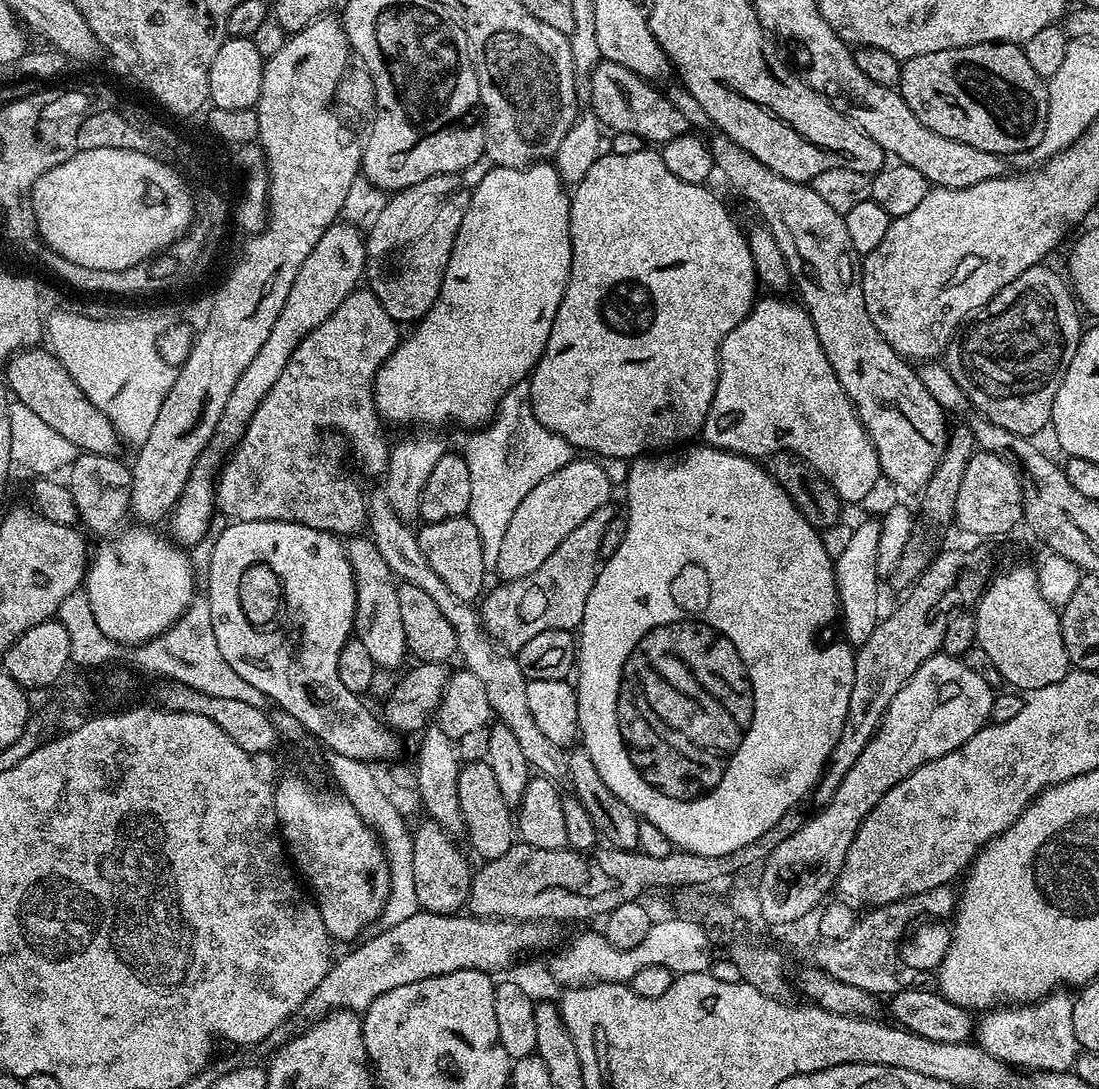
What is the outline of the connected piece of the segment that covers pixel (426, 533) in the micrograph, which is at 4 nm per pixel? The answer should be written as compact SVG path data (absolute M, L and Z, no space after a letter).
M468 515L446 518L444 522L433 524L421 523L416 532L416 538L422 554L426 556L426 561L430 562L431 570L446 582L447 589L455 597L469 602L481 599L485 591L484 575L486 575L482 562L482 538L478 538L478 529Z

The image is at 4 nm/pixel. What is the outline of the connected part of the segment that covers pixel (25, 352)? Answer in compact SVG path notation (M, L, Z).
M33 346L30 348L25 348L16 353L15 356L11 357L7 361L6 367L8 367L8 381L6 381L6 387L13 397L20 403L22 406L30 406L30 410L34 410L34 414L38 414L38 418L42 418L42 422L46 422L46 426L50 426L50 430L58 430L58 434L62 434L62 438L66 438L69 442L75 446L81 453L86 452L97 452L99 456L111 456L117 450L116 447L121 447L122 441L119 436L116 435L114 426L106 418L106 414L102 414L98 411L94 405L88 401L86 394L82 394L82 390L78 385L76 385L76 380L66 369L62 366L62 362L53 354L47 347L44 346Z

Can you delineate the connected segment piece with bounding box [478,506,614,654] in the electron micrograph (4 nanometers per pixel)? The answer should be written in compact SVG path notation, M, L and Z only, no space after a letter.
M605 506L594 510L594 514L590 514L590 518L586 518L586 522L582 522L582 526L570 530L570 534L566 534L566 538L562 538L562 542L558 542L557 549L538 566L533 575L522 577L520 580L500 582L492 593L489 591L479 601L480 621L492 640L496 642L505 640L508 643L507 651L515 654L520 651L522 646L526 646L526 642L530 642L530 638L534 638L534 634L542 634L542 630L579 629L582 614L586 610L586 598L590 598L590 590L596 581L597 572L600 571L602 534L606 534L606 526L612 521L614 515L613 509L610 509L611 507Z

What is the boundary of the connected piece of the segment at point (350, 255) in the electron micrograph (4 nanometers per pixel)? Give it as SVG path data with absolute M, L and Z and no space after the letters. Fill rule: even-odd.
M337 222L332 224L318 238L318 246L310 250L306 262L302 262L302 270L298 270L298 278L294 278L294 286L290 286L290 294L286 298L286 306L282 306L282 314L274 322L270 330L270 338L262 342L262 350L254 354L254 359L246 370L234 382L234 390L230 390L230 398L226 398L226 406L222 410L222 418L216 427L216 433L212 436L210 447L196 459L196 465L192 468L190 478L178 498L178 502L172 507L170 521L172 520L172 532L170 536L175 543L181 546L193 546L205 535L214 524L212 512L216 508L216 490L214 487L214 477L222 464L220 452L227 453L240 443L244 436L244 427L262 402L266 394L282 378L282 370L286 370L286 362L290 362L292 352L298 347L302 338L310 334L342 302L351 292L357 291L356 284L365 279L366 258L368 257L368 245L366 236L361 229L354 227L347 222Z

